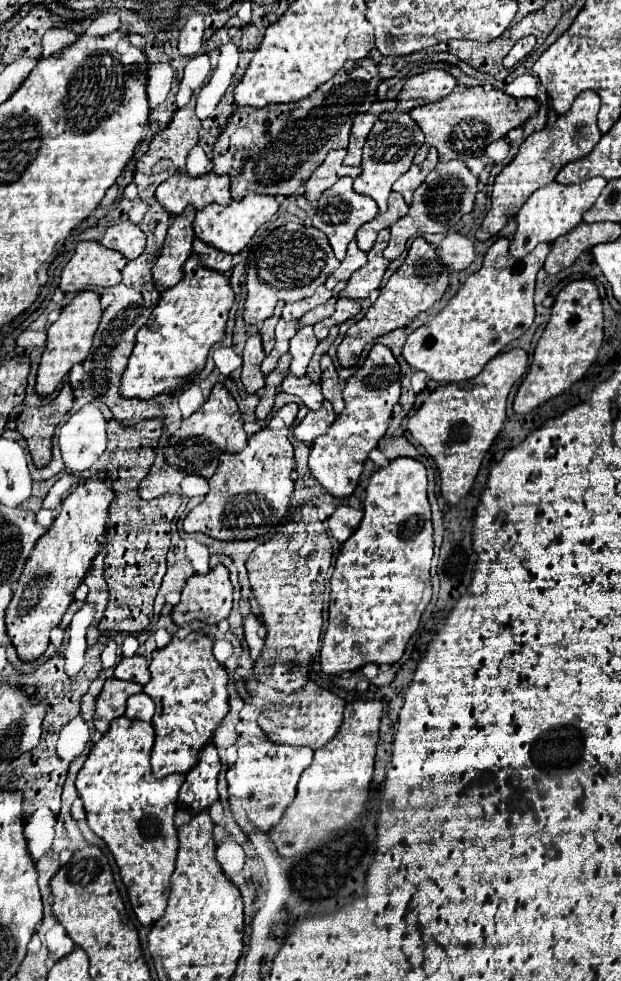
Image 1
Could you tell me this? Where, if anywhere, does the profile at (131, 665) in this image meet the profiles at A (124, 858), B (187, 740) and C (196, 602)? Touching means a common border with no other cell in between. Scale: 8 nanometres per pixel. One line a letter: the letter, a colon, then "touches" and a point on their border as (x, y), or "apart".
A: apart
B: touches (150, 673)
C: apart

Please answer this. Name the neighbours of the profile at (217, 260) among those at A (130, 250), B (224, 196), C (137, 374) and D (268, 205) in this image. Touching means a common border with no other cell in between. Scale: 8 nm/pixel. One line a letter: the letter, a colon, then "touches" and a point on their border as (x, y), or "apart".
A: apart
B: apart
C: touches (208, 269)
D: touches (212, 246)

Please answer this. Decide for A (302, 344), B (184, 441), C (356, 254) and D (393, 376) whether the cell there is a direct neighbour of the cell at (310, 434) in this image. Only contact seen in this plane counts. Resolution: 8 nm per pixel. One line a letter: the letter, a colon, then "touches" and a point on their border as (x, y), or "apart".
A: apart
B: apart
C: apart
D: touches (326, 431)

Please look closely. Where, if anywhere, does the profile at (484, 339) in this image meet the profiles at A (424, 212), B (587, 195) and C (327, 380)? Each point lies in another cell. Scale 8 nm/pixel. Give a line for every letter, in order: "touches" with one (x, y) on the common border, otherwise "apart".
A: apart
B: touches (529, 252)
C: apart

